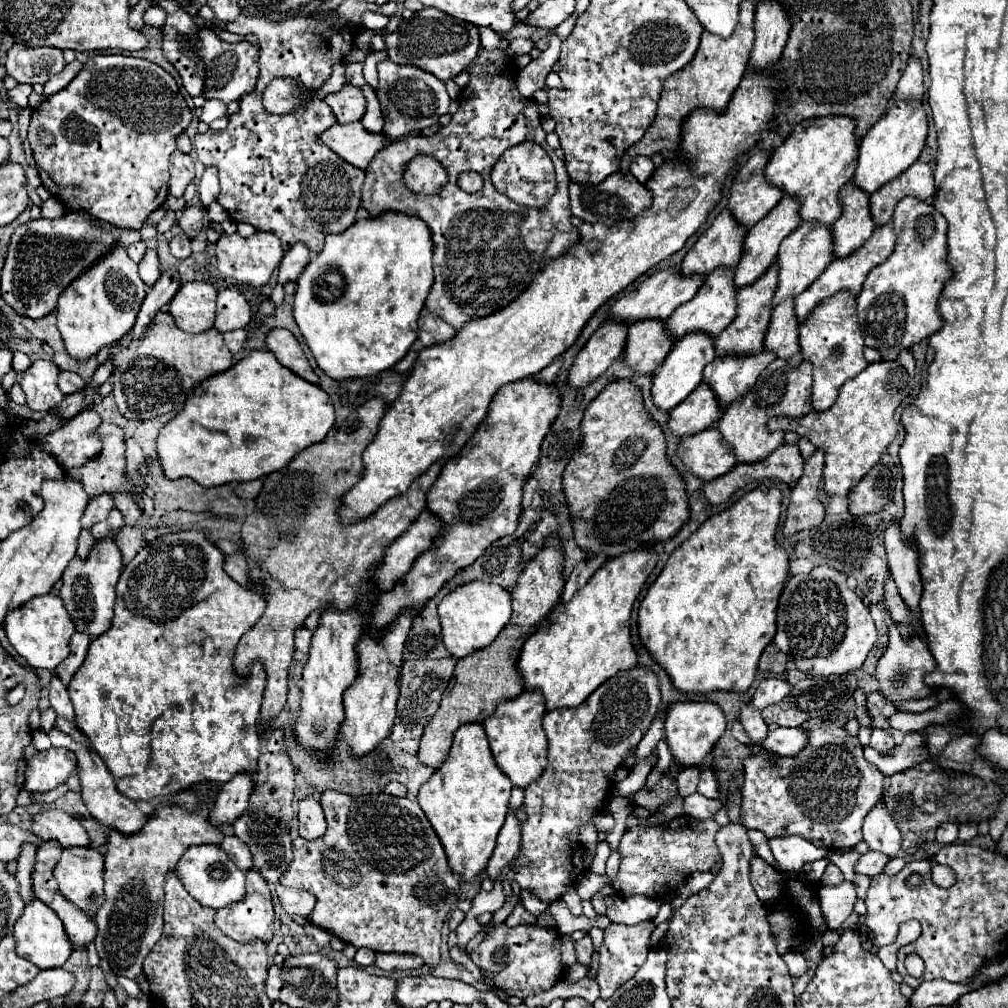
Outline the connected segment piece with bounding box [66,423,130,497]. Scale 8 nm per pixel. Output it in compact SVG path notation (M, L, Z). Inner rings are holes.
M102 423L96 429L102 449L96 457L76 469L68 469L68 477L78 481L90 497L106 491L130 491L124 477L126 444L124 431L114 425Z

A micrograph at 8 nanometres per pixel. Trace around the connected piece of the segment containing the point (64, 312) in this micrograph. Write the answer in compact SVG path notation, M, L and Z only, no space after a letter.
M112 245L90 269L76 277L58 297L58 329L62 333L68 353L76 359L96 355L104 345L112 345L122 339L146 297L146 285L138 275L138 263L134 263L124 245Z

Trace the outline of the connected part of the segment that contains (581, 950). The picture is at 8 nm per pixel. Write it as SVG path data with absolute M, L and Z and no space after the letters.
M586 935L584 939L576 941L576 943L574 943L574 947L576 947L576 959L578 959L578 963L580 963L580 965L584 965L584 967L588 967L588 965L590 965L592 951L594 951L592 939Z

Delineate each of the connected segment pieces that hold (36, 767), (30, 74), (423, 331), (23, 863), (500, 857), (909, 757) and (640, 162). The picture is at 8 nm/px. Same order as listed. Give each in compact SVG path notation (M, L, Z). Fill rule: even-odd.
M50 747L48 751L38 751L26 767L24 789L30 793L46 793L66 783L66 779L76 771L76 755L70 749Z
M14 45L8 51L6 73L18 83L46 83L52 75L64 69L66 61L56 47L26 47Z
M422 311L418 319L418 339L424 347L440 345L456 337L456 329L444 323L440 317L434 317L430 311Z
M22 843L20 857L18 857L16 877L20 879L20 891L22 891L24 901L32 899L32 893L30 893L30 875L32 875L32 865L34 865L34 853L36 853L36 845L34 843Z
M508 813L506 817L506 823L502 825L500 833L498 833L498 843L496 843L496 849L484 869L484 873L496 881L504 869L504 865L508 865L516 853L518 853L518 841L520 841L520 829L518 829L520 821L516 819L514 813Z
M908 733L904 737L904 741L900 745L894 745L894 749L886 755L876 753L876 749L872 749L872 747L866 747L864 757L868 763L876 765L882 771L882 775L886 775L886 777L890 777L898 771L904 771L920 761L932 759L930 751L926 747L926 737L922 733Z
M638 157L638 159L634 159L634 165L630 167L630 173L638 181L646 183L654 175L654 163L652 163L652 159L650 157Z

